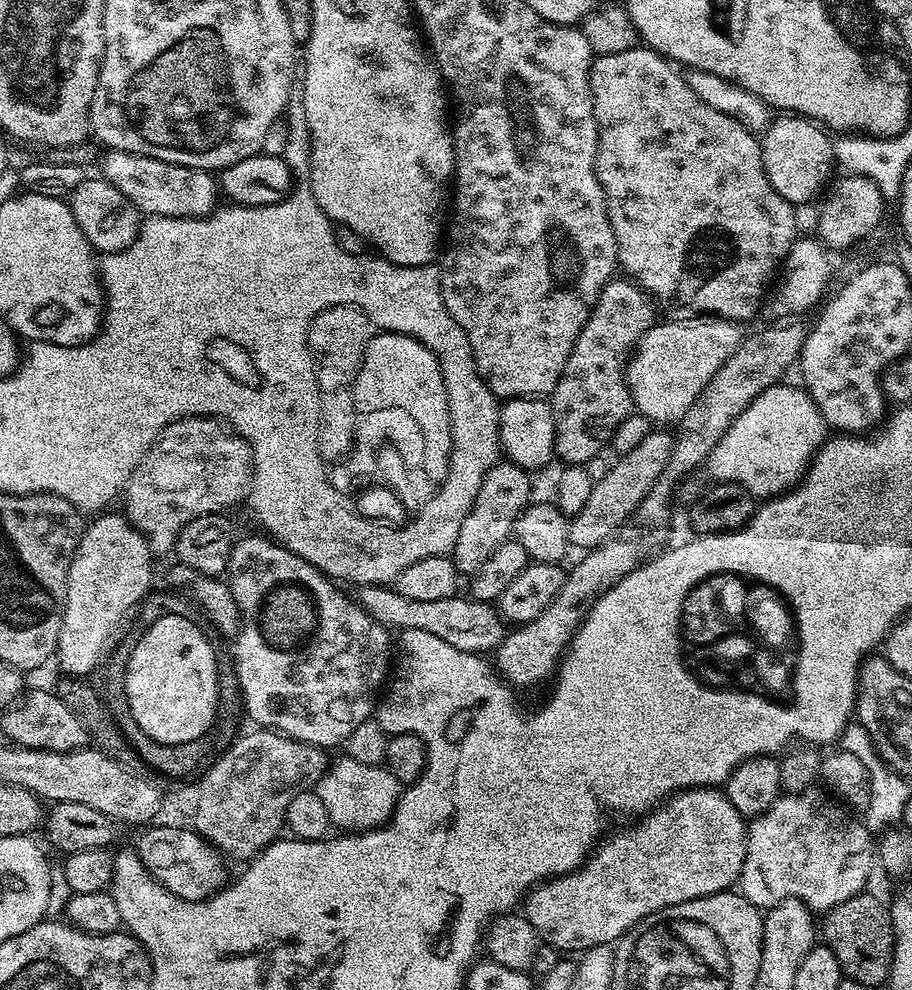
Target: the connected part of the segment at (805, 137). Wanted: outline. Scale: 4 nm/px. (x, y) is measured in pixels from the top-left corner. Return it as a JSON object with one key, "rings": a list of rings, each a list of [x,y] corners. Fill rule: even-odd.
{"rings":[[[782,114],[775,117],[761,135],[763,170],[774,190],[794,206],[810,201],[834,169],[833,139],[827,134],[830,135],[821,125],[807,117]]]}

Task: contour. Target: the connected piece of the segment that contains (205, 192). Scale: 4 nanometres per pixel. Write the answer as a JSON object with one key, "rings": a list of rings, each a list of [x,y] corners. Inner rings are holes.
{"rings":[[[117,148],[105,151],[100,160],[99,175],[110,182],[116,190],[122,190],[129,202],[135,205],[138,212],[146,216],[188,217],[207,216],[215,211],[220,199],[219,183],[207,170],[184,167],[181,164],[168,163],[153,156],[139,155],[137,152],[123,152]]]}

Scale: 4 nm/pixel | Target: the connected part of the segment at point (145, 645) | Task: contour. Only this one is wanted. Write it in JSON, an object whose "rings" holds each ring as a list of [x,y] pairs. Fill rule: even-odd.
{"rings":[[[184,617],[158,618],[130,654],[126,694],[134,722],[162,743],[181,744],[206,734],[213,727],[220,694],[215,675],[214,650],[198,625]]]}

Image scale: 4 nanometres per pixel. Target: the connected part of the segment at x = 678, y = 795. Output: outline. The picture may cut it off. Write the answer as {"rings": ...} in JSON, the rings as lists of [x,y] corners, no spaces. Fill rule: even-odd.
{"rings":[[[697,786],[694,788],[682,788],[679,792],[672,793],[663,804],[652,809],[651,812],[639,817],[629,828],[624,828],[621,832],[616,832],[613,836],[605,835],[597,843],[593,853],[580,865],[574,872],[568,872],[564,876],[554,876],[536,885],[528,893],[522,904],[523,915],[527,916],[528,921],[534,926],[534,930],[547,943],[553,944],[554,947],[561,950],[569,948],[572,954],[579,954],[586,948],[593,948],[599,944],[615,945],[620,937],[624,936],[635,926],[639,920],[662,910],[666,906],[674,906],[682,902],[690,902],[694,898],[702,898],[710,894],[727,892],[740,879],[742,862],[746,862],[746,842],[748,841],[748,824],[745,817],[740,815],[738,810],[730,802],[730,798],[719,787],[716,786]]]}

